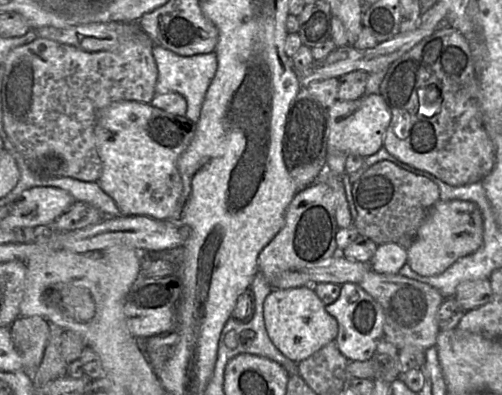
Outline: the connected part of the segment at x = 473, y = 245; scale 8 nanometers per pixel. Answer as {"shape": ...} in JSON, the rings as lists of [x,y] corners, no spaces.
{"shape":[[[439,200],[429,209],[414,242],[407,249],[407,264],[420,275],[436,276],[457,259],[478,250],[482,242],[483,217],[476,203]]]}

